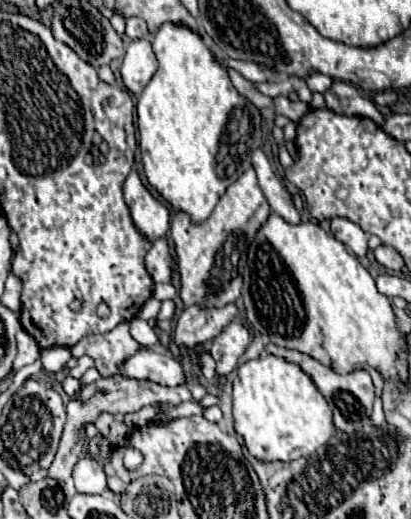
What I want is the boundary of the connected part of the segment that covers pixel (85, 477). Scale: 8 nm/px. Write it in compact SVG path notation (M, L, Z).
M91 456L79 458L73 470L75 488L81 494L103 494L107 490L107 476L103 472L103 464Z

